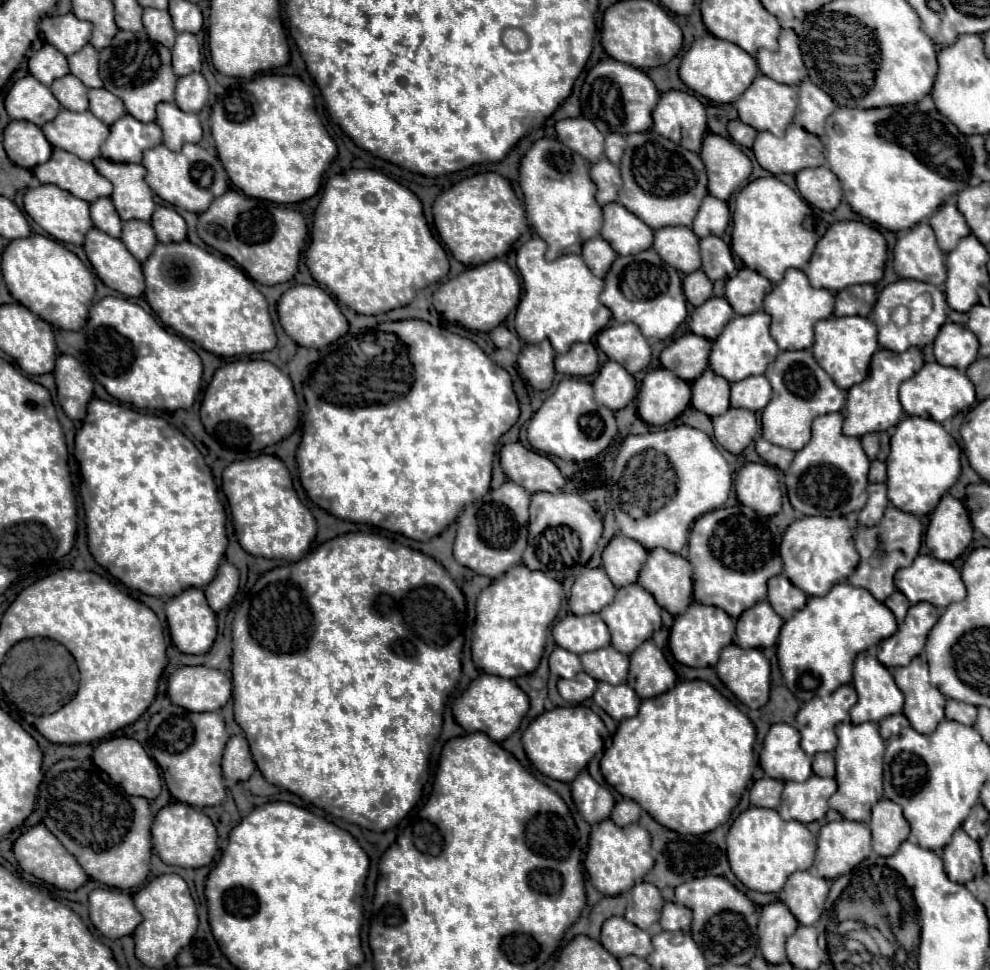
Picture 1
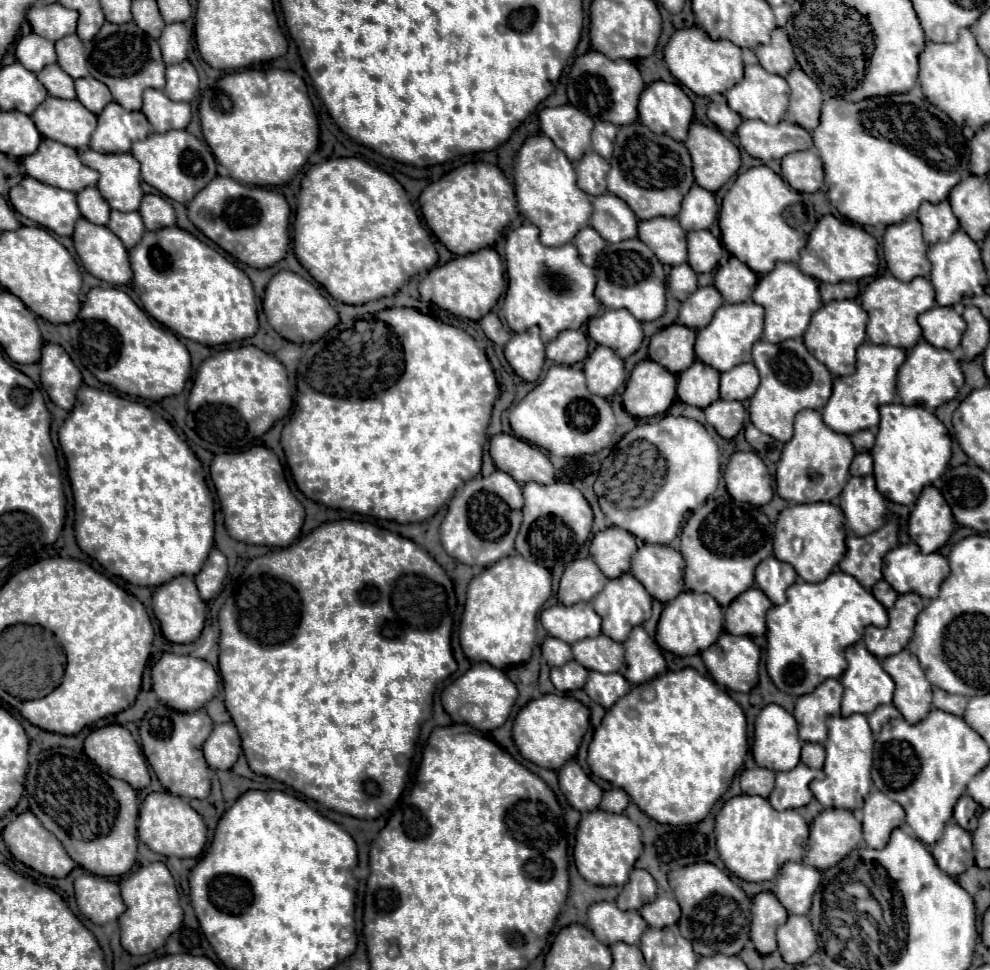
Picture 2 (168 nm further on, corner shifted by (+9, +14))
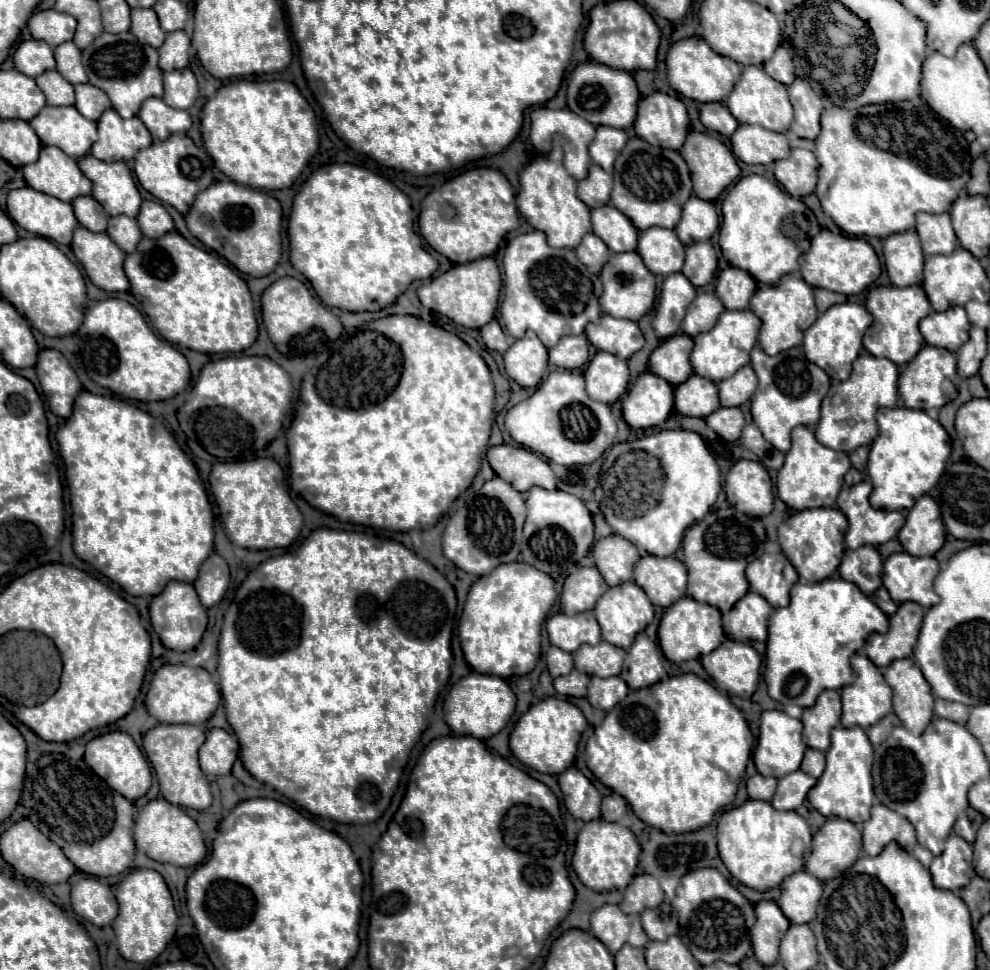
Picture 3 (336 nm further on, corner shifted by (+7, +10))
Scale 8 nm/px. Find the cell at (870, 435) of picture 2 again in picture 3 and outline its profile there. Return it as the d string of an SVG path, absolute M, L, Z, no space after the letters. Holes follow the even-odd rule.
M858 448L850 454L850 462L854 468L858 468L858 472L862 472L866 476L866 462L868 462L868 448Z

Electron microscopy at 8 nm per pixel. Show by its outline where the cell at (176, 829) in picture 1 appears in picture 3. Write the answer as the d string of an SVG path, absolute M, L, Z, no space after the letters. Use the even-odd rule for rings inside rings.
M164 798L150 800L136 816L134 840L138 848L144 848L146 856L156 862L168 862L174 866L196 866L206 856L206 844L202 840L202 832L198 824L178 806L166 802Z

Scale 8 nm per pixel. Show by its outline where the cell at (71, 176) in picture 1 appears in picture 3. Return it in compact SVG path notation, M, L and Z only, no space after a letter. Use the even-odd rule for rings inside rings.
M44 146L38 162L24 166L22 172L30 188L64 202L72 202L78 196L90 194L92 188L90 180L82 176L78 164L54 146Z

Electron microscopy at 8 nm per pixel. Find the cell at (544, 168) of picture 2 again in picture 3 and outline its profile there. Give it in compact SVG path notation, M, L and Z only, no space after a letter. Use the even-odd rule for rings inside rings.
M562 152L536 158L520 174L520 192L516 196L520 214L540 232L548 236L548 244L554 248L576 248L586 232L590 232L590 208L576 196L576 180L562 166Z

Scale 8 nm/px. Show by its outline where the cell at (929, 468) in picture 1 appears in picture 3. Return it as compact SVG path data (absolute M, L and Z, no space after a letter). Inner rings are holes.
M880 408L876 422L878 438L870 446L868 458L868 476L874 486L870 504L882 510L910 510L914 502L940 480L952 450L950 438L946 430L922 410Z

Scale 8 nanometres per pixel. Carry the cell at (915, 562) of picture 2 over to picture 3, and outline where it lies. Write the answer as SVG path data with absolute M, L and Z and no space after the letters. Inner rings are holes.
M900 552L892 554L884 562L882 580L896 604L912 600L930 608L940 602L932 588L932 582L938 576L938 572L940 566L936 558L932 556L916 558L910 556L908 552Z

